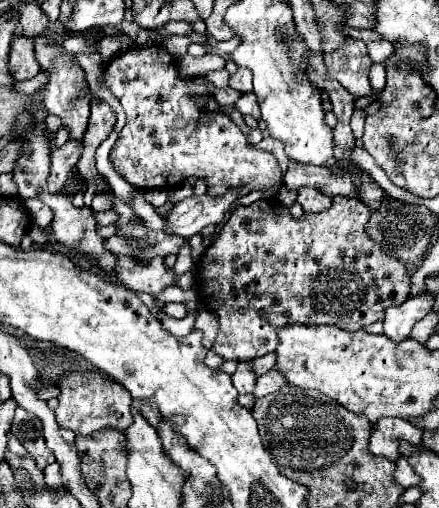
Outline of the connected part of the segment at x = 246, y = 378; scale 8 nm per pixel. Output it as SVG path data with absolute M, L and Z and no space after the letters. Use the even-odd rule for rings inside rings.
M239 362L237 372L231 376L231 380L233 380L233 386L237 388L239 394L251 394L253 388L255 388L257 376L255 376L255 372L251 370L251 366L247 362Z

